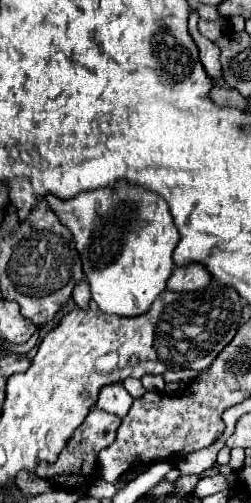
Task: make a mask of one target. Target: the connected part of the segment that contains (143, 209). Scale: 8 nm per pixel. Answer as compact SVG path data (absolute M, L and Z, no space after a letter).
M119 181L113 189L103 187L95 191L77 193L73 199L59 199L47 193L47 203L59 221L71 231L77 255L83 263L83 273L91 287L91 297L103 313L115 313L123 317L137 317L147 313L151 303L159 293L165 291L165 283L173 273L173 249L177 247L177 227L169 215L167 201L153 191L147 191L139 185Z

